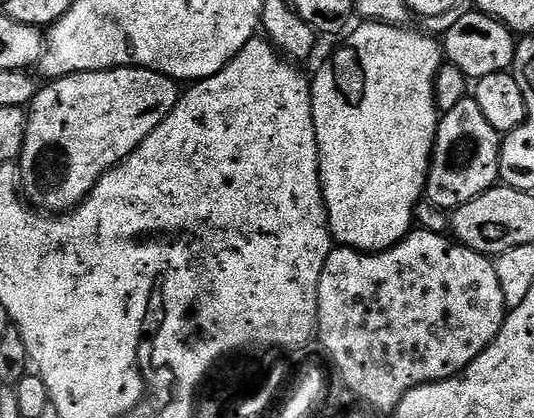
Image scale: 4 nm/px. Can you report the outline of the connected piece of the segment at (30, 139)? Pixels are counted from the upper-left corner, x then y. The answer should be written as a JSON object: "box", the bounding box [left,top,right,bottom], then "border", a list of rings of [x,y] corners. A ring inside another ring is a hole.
{"box":[19,67,179,213],"border":[[[142,67],[75,73],[46,82],[27,108],[29,120],[19,160],[19,191],[25,202],[42,213],[68,213],[80,205],[89,190],[168,117],[179,98],[177,87],[178,80]]]}

